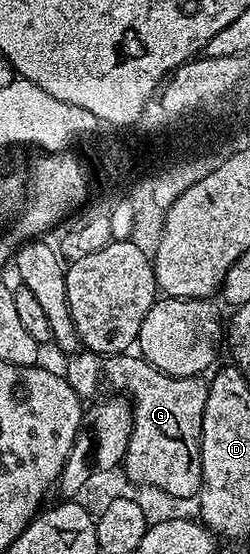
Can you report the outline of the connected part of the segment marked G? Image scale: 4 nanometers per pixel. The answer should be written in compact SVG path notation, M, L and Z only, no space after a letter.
M77 351L68 358L69 361L63 368L63 376L69 385L77 392L77 396L82 399L89 399L94 396L93 392L97 389L97 380L102 377L107 384L110 385L110 390L123 391L124 396L128 397L133 407L133 434L129 440L129 446L125 452L123 462L123 470L137 485L154 485L161 493L166 493L169 497L193 497L196 498L201 491L201 480L203 479L203 467L201 466L201 428L203 427L203 413L207 407L207 395L209 394L209 381L204 376L193 377L172 377L171 374L165 374L156 369L151 362L145 360L141 355L135 355L132 352L126 351L123 353L115 353L112 355L102 355L100 353L91 353L88 351Z

